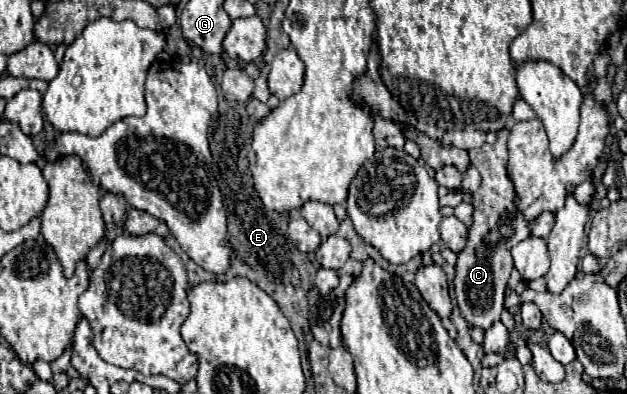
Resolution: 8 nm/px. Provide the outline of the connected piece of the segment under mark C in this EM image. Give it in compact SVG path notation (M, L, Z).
M503 127L497 131L497 141L493 145L485 143L483 147L469 151L469 161L479 169L483 181L473 195L473 227L469 229L469 241L465 249L459 253L453 285L459 311L463 313L463 319L467 321L467 325L471 325L471 329L489 329L495 321L499 321L505 303L507 279L513 269L511 247L531 235L529 223L517 209L513 183L507 173L507 135L509 127Z

